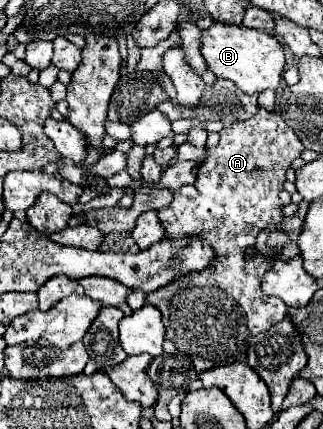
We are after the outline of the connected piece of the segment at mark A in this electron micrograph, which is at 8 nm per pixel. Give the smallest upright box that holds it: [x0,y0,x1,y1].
[146,109,304,369]

